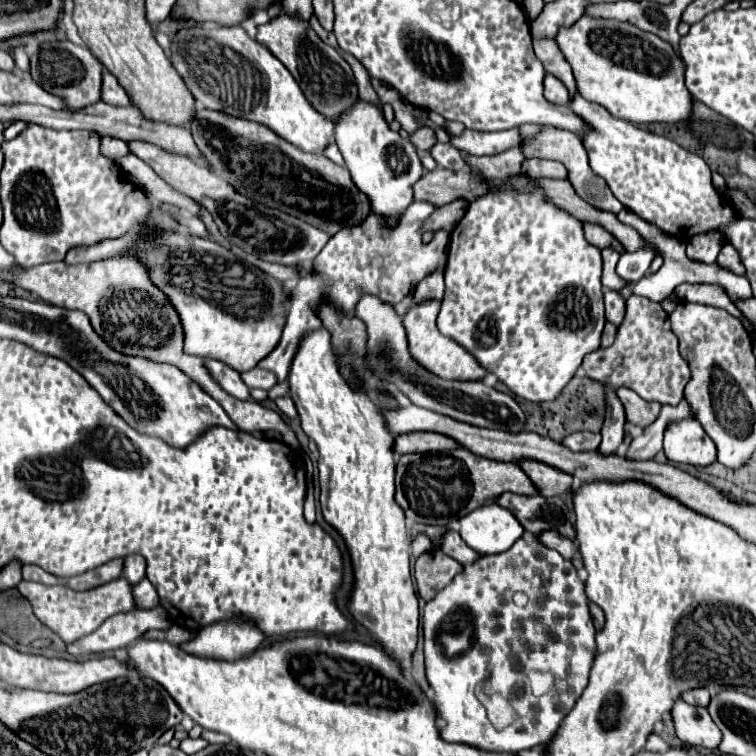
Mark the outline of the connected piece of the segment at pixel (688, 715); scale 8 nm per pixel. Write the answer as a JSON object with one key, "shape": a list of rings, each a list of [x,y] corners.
{"shape":[[[676,700],[672,708],[674,726],[678,738],[688,746],[704,746],[712,752],[718,750],[722,742],[722,732],[716,728],[708,710],[700,706],[690,706],[684,700]]]}

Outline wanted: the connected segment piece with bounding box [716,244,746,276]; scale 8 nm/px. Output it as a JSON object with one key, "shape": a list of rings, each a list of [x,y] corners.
{"shape":[[[724,244],[724,246],[720,248],[720,254],[718,254],[718,258],[716,258],[716,264],[718,264],[720,268],[726,268],[726,270],[738,274],[738,276],[744,276],[744,272],[746,272],[744,266],[742,266],[742,262],[740,262],[740,258],[738,258],[736,248],[732,248],[730,244]]]}

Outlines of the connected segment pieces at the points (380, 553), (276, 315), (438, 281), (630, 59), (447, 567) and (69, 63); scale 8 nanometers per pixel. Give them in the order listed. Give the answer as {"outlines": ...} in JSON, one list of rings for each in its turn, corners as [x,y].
{"outlines":[[[[320,328],[316,332],[310,332],[302,340],[302,346],[290,368],[290,398],[296,404],[304,434],[316,442],[320,452],[318,480],[322,516],[344,538],[350,554],[354,590],[346,604],[348,612],[358,624],[362,624],[370,632],[370,636],[386,650],[386,654],[396,660],[402,672],[406,672],[406,666],[412,660],[418,642],[418,598],[414,594],[410,578],[410,538],[404,524],[404,512],[394,500],[394,438],[390,436],[386,422],[382,420],[382,412],[372,404],[368,394],[354,392],[338,370],[340,368],[336,364],[336,354],[330,346],[328,330]]],[[[128,232],[122,238],[116,240],[104,240],[102,244],[90,246],[90,248],[74,248],[68,252],[66,262],[76,264],[76,262],[94,262],[102,260],[106,256],[122,254],[128,248],[136,250],[140,258],[146,260],[150,268],[150,278],[152,282],[166,292],[170,302],[180,314],[182,326],[184,326],[184,352],[194,354],[200,358],[214,358],[224,362],[226,366],[234,368],[236,372],[248,372],[252,370],[260,360],[264,360],[276,346],[282,336],[282,328],[286,324],[286,292],[280,286],[276,278],[270,274],[262,272],[258,266],[250,264],[248,260],[236,256],[232,250],[220,246],[214,240],[208,238],[196,238],[186,232],[168,232],[162,234],[160,238],[150,238],[142,236],[140,240],[134,238],[132,232]]],[[[434,272],[428,278],[424,278],[422,284],[418,284],[412,304],[422,304],[426,300],[442,300],[442,296],[444,296],[444,274]]],[[[578,18],[572,26],[562,26],[556,44],[572,66],[576,90],[582,98],[602,104],[614,118],[648,124],[680,122],[692,112],[692,96],[684,86],[684,68],[672,46],[656,34],[616,20]]],[[[440,550],[424,552],[416,560],[416,572],[414,572],[420,598],[424,598],[426,602],[432,600],[442,588],[450,584],[450,580],[454,580],[458,572],[462,572],[462,568],[464,566],[460,562],[456,562],[454,558],[446,556]]],[[[68,40],[44,42],[40,50],[30,56],[30,68],[32,68],[32,78],[46,92],[62,98],[68,110],[80,110],[100,100],[100,84],[104,68],[86,46],[78,46]]]]}

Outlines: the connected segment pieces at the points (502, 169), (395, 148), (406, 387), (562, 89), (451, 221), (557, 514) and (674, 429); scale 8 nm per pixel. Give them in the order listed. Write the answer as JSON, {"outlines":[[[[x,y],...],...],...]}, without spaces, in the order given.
{"outlines":[[[[512,148],[510,152],[502,152],[498,156],[464,156],[464,162],[468,168],[474,168],[476,172],[484,174],[484,178],[510,178],[520,174],[520,164],[524,156],[520,148]]],[[[358,100],[354,108],[342,112],[334,128],[336,144],[344,156],[344,168],[350,172],[356,188],[362,190],[374,214],[384,218],[386,228],[396,228],[402,212],[412,204],[412,186],[424,176],[424,166],[416,154],[412,142],[402,140],[398,132],[392,132],[382,116],[382,112]]],[[[364,294],[356,306],[356,316],[366,324],[368,330],[368,356],[366,364],[374,374],[378,374],[392,390],[398,390],[410,398],[416,406],[434,410],[438,414],[446,414],[454,420],[474,424],[478,428],[502,430],[502,432],[524,432],[526,414],[522,412],[520,404],[504,394],[498,392],[482,382],[454,382],[442,380],[422,368],[408,352],[406,330],[402,326],[400,316],[394,312],[390,304],[380,302],[376,296]]],[[[546,74],[546,78],[544,78],[544,96],[552,104],[568,104],[570,102],[566,86],[552,74]]],[[[456,200],[438,208],[438,212],[434,212],[426,222],[426,230],[452,230],[456,222],[464,216],[466,208],[468,204],[464,200]]],[[[506,494],[506,496],[498,496],[498,500],[492,502],[502,504],[502,508],[514,512],[516,520],[524,526],[524,530],[536,538],[538,532],[546,532],[546,530],[556,530],[562,536],[574,538],[574,524],[570,510],[566,506],[550,504],[550,500],[544,496]]],[[[676,420],[666,426],[664,454],[670,462],[686,462],[692,466],[708,466],[716,460],[716,446],[706,436],[698,420]]]]}

